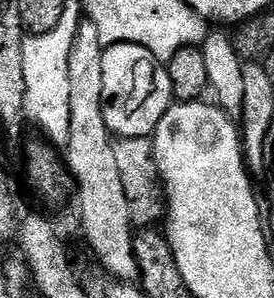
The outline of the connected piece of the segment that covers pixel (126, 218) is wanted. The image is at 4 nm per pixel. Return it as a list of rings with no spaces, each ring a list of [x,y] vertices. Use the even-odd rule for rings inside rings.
[[[82,19],[70,54],[70,138],[67,143],[70,152],[67,164],[77,187],[77,196],[79,192],[79,216],[83,219],[84,238],[95,251],[96,258],[115,275],[116,281],[135,282],[141,276],[134,256],[135,232],[117,163],[116,145],[105,122],[101,102],[104,47],[95,21]]]

